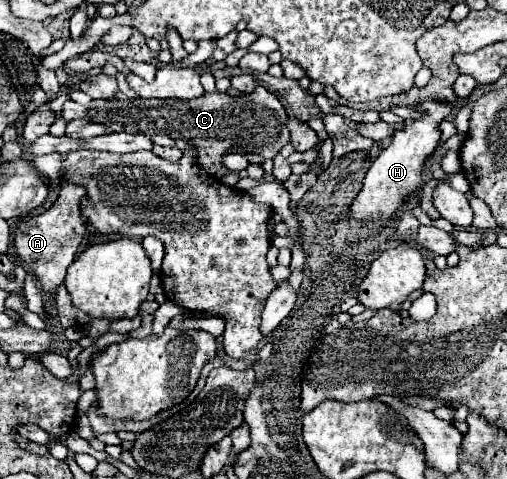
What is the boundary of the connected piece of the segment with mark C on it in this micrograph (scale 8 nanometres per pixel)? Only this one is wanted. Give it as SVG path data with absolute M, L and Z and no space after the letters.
M257 87L249 95L231 97L227 93L205 93L199 99L129 99L117 91L115 99L97 99L87 105L87 111L97 111L95 121L107 125L111 131L125 131L135 135L169 135L171 139L183 139L199 147L199 165L219 179L219 161L225 153L255 153L263 159L273 159L285 143L289 143L287 111L281 101Z

